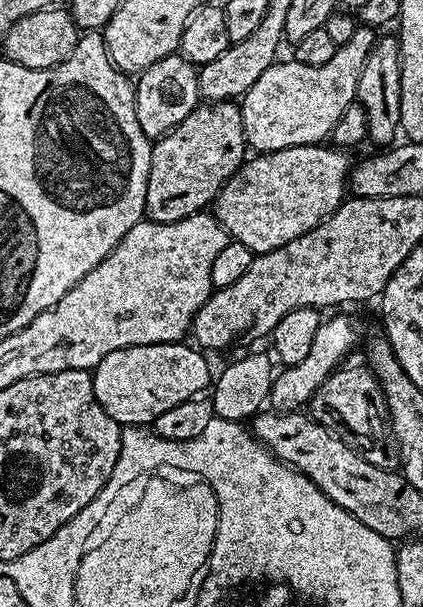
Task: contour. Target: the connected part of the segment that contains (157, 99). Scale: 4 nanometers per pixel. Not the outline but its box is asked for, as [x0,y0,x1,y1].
[135,53,200,141]

